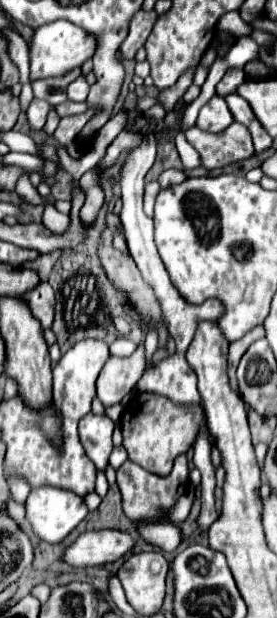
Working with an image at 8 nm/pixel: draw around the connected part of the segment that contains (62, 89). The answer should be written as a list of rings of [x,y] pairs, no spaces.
[[[73,70],[65,76],[59,76],[59,78],[49,78],[47,82],[33,82],[33,92],[37,98],[49,102],[51,106],[57,106],[57,104],[63,104],[67,102],[67,80],[75,80],[77,76],[81,74],[81,70]]]

